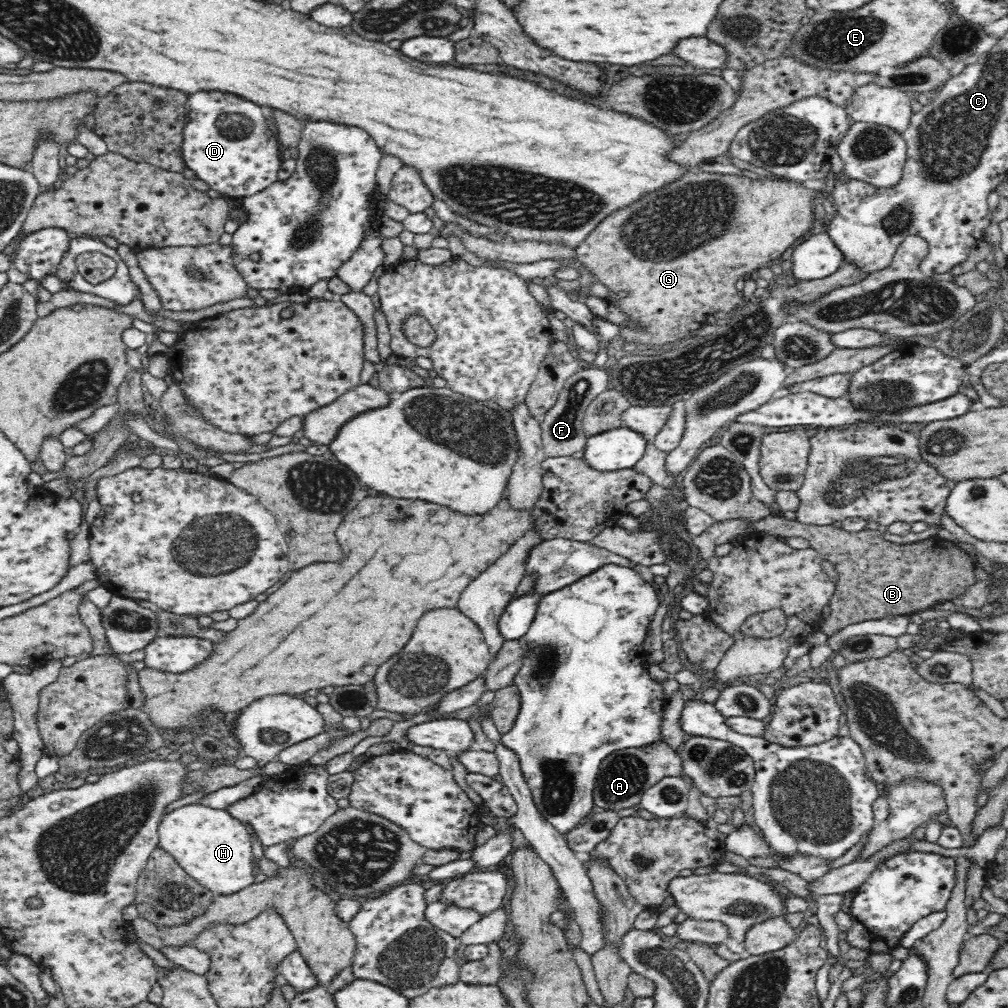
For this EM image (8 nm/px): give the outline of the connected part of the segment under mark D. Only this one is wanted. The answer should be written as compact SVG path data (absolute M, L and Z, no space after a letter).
M198 92L187 101L187 123L184 126L182 157L187 168L196 172L200 180L205 180L210 188L218 190L223 198L246 198L270 186L279 178L282 148L274 132L268 129L266 118L258 106L222 92Z

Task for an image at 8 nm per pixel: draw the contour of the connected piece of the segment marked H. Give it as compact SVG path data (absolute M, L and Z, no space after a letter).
M188 804L186 806L182 806L174 810L171 814L168 814L161 818L159 822L159 842L160 848L163 848L168 854L171 854L175 861L178 863L180 868L184 869L184 872L193 878L200 886L203 886L206 890L213 892L215 895L219 896L232 896L240 890L244 890L247 886L254 884L254 854L252 853L252 837L248 835L248 830L238 821L232 819L230 817L229 812L227 810L214 810L208 806L202 806L201 804Z

